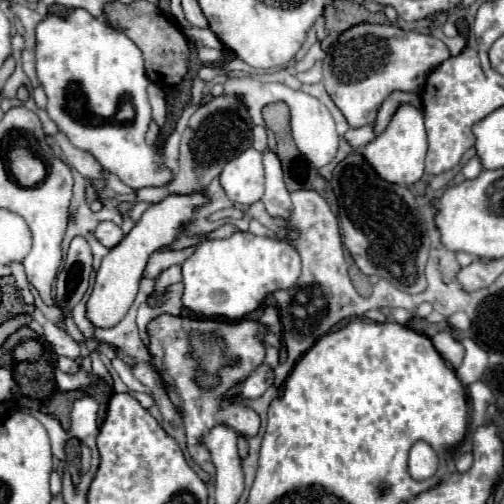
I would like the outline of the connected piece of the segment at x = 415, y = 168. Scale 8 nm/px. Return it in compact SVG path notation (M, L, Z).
M401 104L393 114L389 126L383 134L379 134L373 142L369 142L361 154L369 160L369 164L377 170L381 178L387 182L395 182L401 186L411 186L423 176L425 170L425 152L427 152L427 134L423 124L423 114L419 108L411 104Z

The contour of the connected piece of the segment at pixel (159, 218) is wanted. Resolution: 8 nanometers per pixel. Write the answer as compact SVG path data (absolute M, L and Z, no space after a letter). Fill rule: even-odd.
M201 192L187 194L187 196L171 194L163 202L153 204L141 216L141 220L135 224L135 228L119 242L119 246L109 250L109 254L101 262L101 268L97 270L95 286L93 286L93 292L85 306L87 308L85 316L95 328L113 328L115 324L119 324L125 318L129 306L133 304L133 300L137 296L139 280L141 280L141 274L143 274L143 268L145 268L149 256L155 250L169 246L175 240L175 236L179 234L179 230L183 228L183 222L187 222L193 216L193 212L199 206L203 206L205 202L207 202L207 196Z

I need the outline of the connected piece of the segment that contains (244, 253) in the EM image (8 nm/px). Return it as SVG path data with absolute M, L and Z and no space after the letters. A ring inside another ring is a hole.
M237 232L223 240L203 242L183 264L183 306L199 318L243 320L277 290L291 288L301 274L301 258L289 244L277 238L261 238Z

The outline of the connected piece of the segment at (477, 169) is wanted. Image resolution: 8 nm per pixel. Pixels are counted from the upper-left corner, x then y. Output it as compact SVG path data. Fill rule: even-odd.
M473 156L473 158L465 164L465 168L463 168L465 178L477 178L481 172L483 172L483 166L481 166L481 162L479 162L477 156Z

